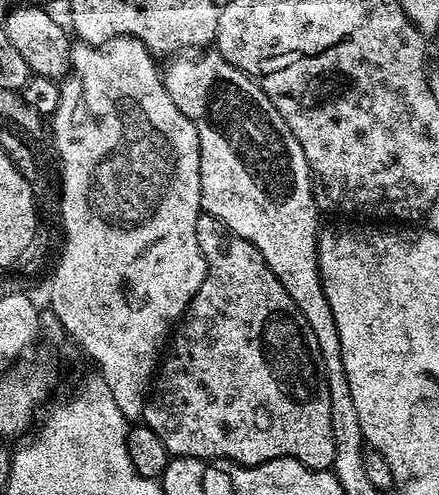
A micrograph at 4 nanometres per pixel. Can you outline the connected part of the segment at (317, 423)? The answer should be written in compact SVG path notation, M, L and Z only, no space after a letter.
M200 215L197 219L195 234L201 255L207 264L205 279L193 295L191 302L187 304L187 310L184 311L169 344L166 346L165 356L158 366L157 376L153 381L154 392L143 402L142 424L148 425L157 435L157 439L161 439L161 443L165 443L167 452L172 458L222 459L227 463L248 466L260 465L278 457L292 457L297 459L297 463L310 469L330 470L335 463L335 444L333 443L329 395L321 380L317 361L313 356L312 346L309 344L308 334L301 324L295 304L289 299L289 295L283 284L277 279L277 275L273 275L273 271L265 263L261 251L257 251L257 247L253 247L253 243L235 236L230 229L223 228L215 218L206 215Z

